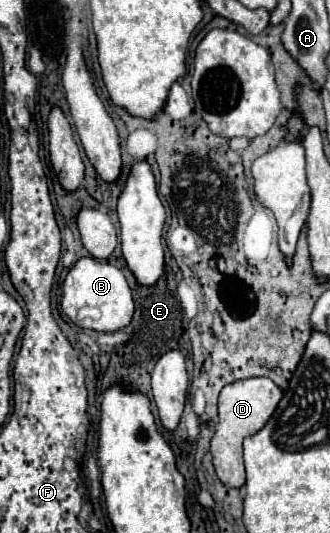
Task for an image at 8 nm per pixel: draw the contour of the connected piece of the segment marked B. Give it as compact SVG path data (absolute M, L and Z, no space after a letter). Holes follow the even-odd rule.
M82 257L66 275L64 283L62 283L62 311L80 327L84 329L92 329L92 331L118 331L122 327L126 327L134 315L134 301L132 291L126 283L124 273L110 265L110 263L102 263L100 259L94 257ZM90 309L94 311L94 317L88 313L88 317L84 317L84 313Z

